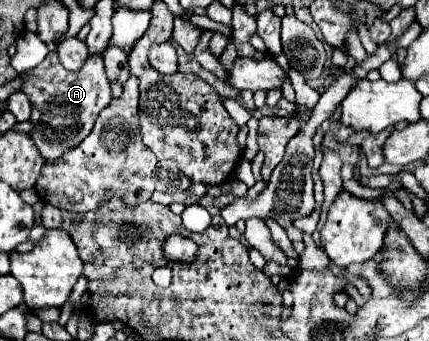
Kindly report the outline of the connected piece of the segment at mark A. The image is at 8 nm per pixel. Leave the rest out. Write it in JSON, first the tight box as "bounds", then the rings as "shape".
{"bounds":[21,52,113,164],"shape":[[[49,52],[39,66],[23,72],[23,78],[25,82],[21,90],[31,102],[29,136],[33,138],[41,156],[53,164],[91,134],[95,118],[113,100],[101,56],[88,56],[81,70],[69,72],[63,68],[63,64],[59,64],[57,54]]]}

